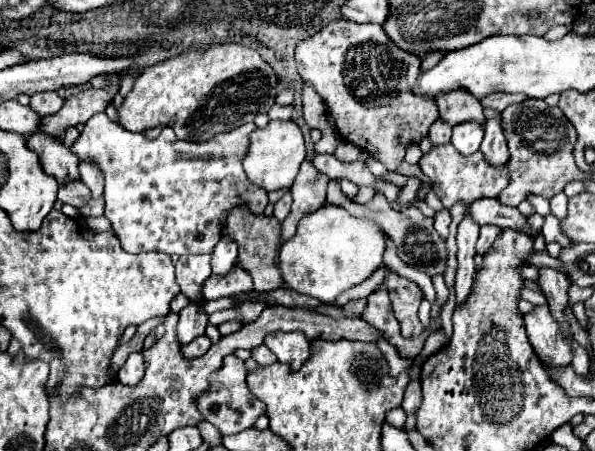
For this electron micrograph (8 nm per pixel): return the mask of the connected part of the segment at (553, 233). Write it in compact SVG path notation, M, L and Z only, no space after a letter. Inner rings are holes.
M548 215L548 217L546 217L544 227L542 227L542 235L544 235L546 243L556 241L556 243L560 243L562 247L572 247L572 245L574 245L574 243L570 243L570 239L566 239L566 235L562 235L560 221L558 221L554 215Z

